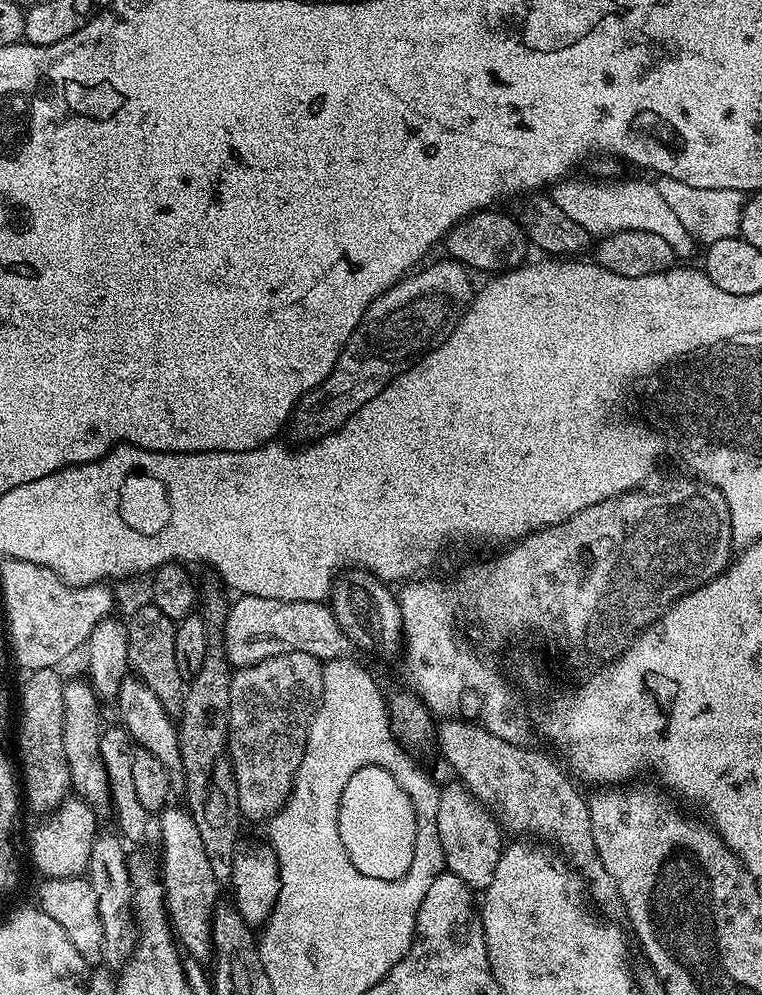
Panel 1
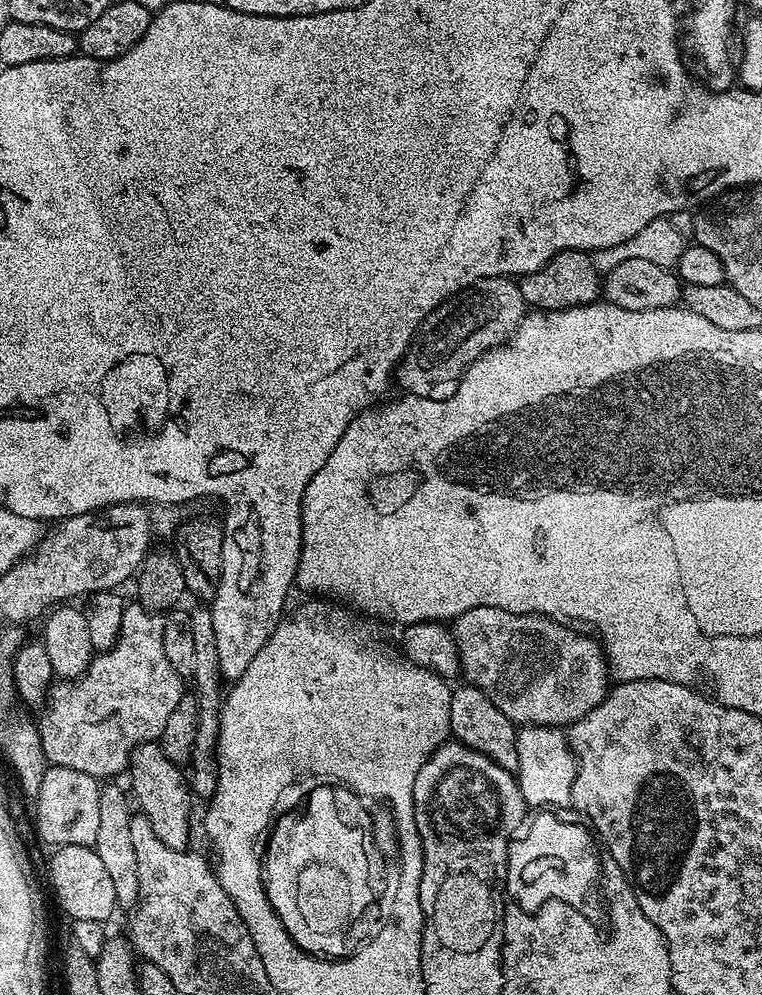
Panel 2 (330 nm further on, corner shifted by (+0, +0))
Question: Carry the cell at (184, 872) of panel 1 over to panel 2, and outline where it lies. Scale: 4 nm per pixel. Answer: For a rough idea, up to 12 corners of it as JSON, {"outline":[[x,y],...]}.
{"outline":[[159,743],[132,751],[132,792],[154,834],[185,851],[194,797]]}

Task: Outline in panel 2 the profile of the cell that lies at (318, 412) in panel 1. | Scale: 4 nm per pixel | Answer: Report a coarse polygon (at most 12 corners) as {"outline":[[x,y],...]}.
{"outline":[[515,279],[474,282],[423,320],[396,365],[446,399],[525,315]]}

